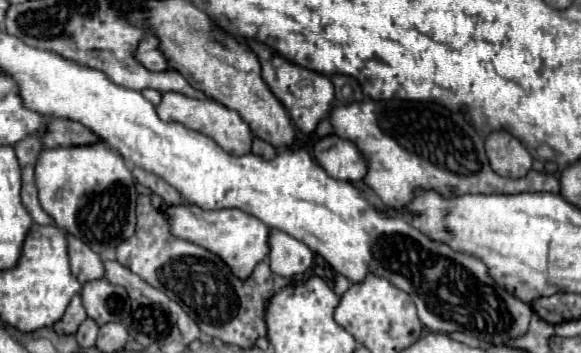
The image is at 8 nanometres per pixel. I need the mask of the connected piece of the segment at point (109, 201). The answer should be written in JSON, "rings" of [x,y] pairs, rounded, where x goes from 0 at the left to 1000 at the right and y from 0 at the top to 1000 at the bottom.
{"rings":[[[182,405],[79,422],[62,462],[69,581],[100,643],[148,688],[169,722],[196,711],[234,660],[234,535],[227,484]]]}

